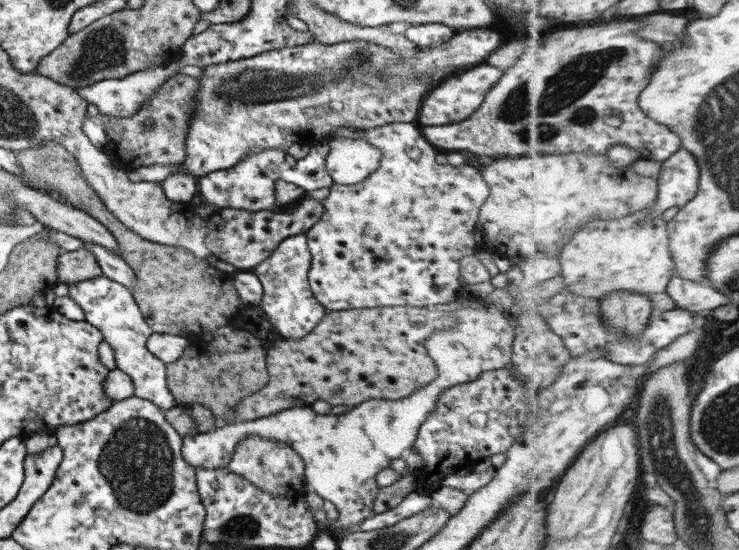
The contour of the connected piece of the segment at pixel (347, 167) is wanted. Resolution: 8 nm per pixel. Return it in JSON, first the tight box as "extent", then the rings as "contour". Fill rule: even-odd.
{"extent":[326,138,382,184],"contour":[[[332,138],[328,145],[326,166],[336,184],[362,182],[380,166],[382,151],[364,139]]]}

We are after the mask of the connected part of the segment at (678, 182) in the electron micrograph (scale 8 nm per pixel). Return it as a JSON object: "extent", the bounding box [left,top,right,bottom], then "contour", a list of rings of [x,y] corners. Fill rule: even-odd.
{"extent":[655,149,701,214],"contour":[[[688,149],[678,151],[663,163],[663,171],[658,178],[661,192],[655,214],[664,214],[674,206],[685,207],[701,191],[701,164],[698,157]]]}

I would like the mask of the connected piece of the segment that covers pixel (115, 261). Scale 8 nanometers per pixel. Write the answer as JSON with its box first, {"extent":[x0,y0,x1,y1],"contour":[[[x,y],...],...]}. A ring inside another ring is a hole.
{"extent":[84,242,137,289],"contour":[[[85,242],[84,248],[92,251],[97,256],[98,264],[106,278],[119,282],[128,289],[137,284],[137,276],[133,268],[130,268],[130,265],[120,254],[106,250],[91,242]]]}

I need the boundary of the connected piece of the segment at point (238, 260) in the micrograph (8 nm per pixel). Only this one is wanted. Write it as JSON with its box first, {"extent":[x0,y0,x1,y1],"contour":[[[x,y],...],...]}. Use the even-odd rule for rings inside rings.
{"extent":[205,197,324,270],"contour":[[[305,197],[299,200],[291,213],[275,210],[250,212],[234,208],[223,208],[206,219],[209,231],[205,241],[212,255],[239,270],[252,270],[264,262],[271,252],[289,236],[306,234],[307,230],[322,216],[324,207],[321,201]]]}

